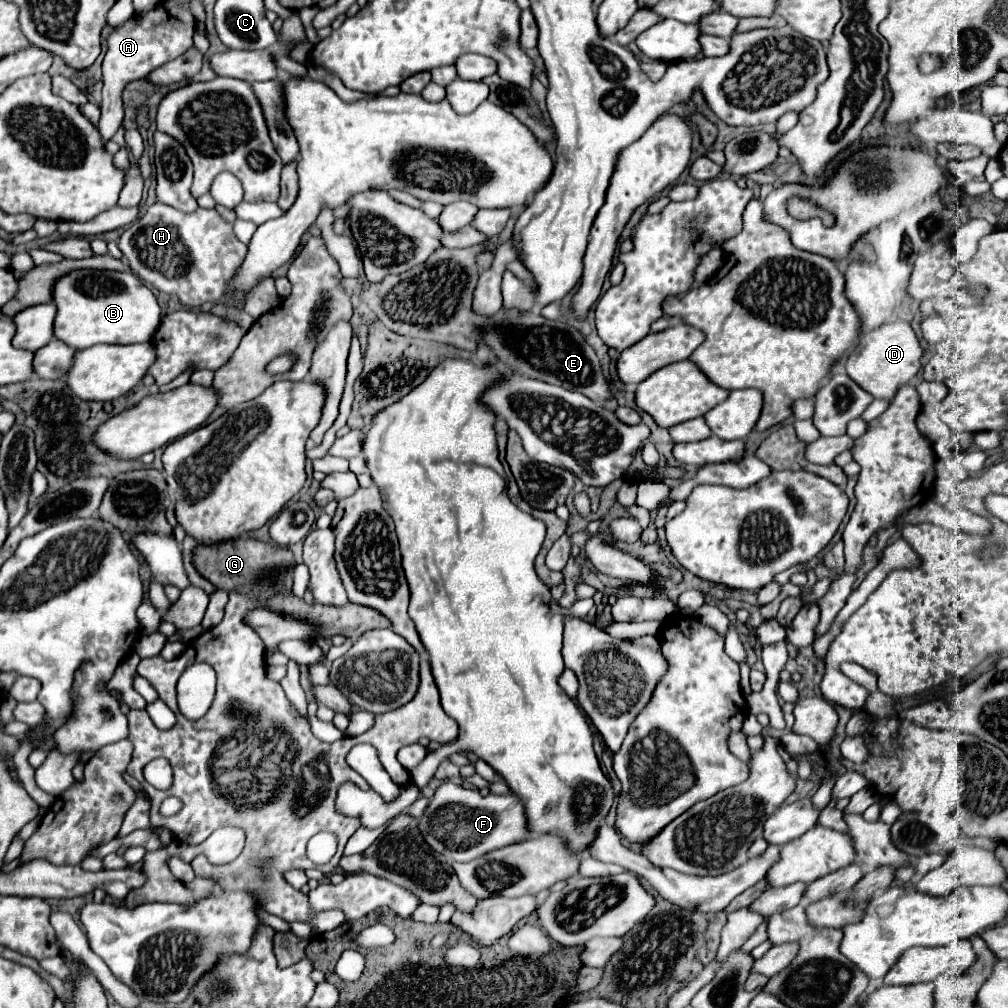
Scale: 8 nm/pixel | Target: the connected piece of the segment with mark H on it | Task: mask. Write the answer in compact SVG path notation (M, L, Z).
M156 202L144 216L130 224L118 242L130 268L146 284L160 292L176 294L188 308L200 308L206 302L218 302L226 292L226 282L246 256L242 244L216 208L200 208L196 212L178 212L176 208Z

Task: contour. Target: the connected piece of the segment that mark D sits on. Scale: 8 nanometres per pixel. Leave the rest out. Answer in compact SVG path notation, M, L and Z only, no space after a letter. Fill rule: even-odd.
M896 320L896 322L888 322L876 330L866 332L858 340L858 346L850 352L846 360L846 372L862 390L872 394L874 398L892 400L896 390L908 384L910 378L920 370L922 366L920 358L922 358L922 348L910 322Z

